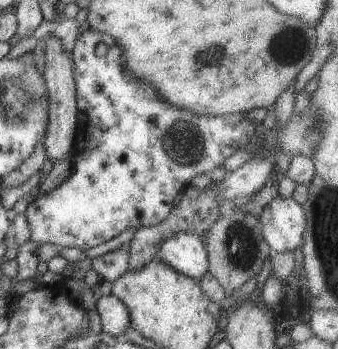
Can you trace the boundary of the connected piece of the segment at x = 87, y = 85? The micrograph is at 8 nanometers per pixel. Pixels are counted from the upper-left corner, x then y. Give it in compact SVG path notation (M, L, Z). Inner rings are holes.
M91 28L84 31L77 39L76 45L72 50L72 56L74 60L74 79L77 84L76 106L78 112L78 131L75 132L73 168L70 175L67 176L66 180L63 180L63 183L59 184L58 188L47 192L42 197L39 196L34 202L31 202L25 211L22 211L26 223L29 224L29 230L31 230L30 241L37 242L39 245L45 243L59 244L63 248L70 247L85 251L103 244L103 242L107 242L111 238L115 238L124 230L141 226L153 226L163 222L163 219L167 218L167 215L173 208L175 196L190 184L191 178L199 176L199 174L210 174L215 169L223 167L224 161L227 158L230 158L237 149L242 148L243 144L253 140L259 134L259 131L262 130L261 122L254 123L244 116L249 111L229 115L207 116L207 114L199 114L199 112L189 112L187 108L175 108L175 104L169 104L167 100L163 100L163 96L159 96L159 92L155 92L155 84L151 86L145 80L137 80L135 76L131 76L131 74L127 74L123 70L123 64L125 64L123 52L121 52L119 44L115 44L115 40L107 33L95 32ZM99 44L107 44L109 46L109 52L105 56L97 56L95 53Z

